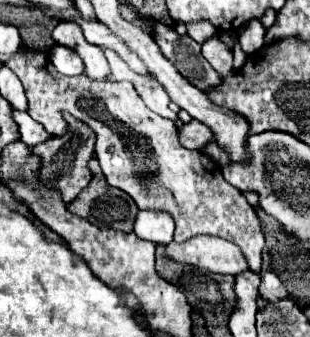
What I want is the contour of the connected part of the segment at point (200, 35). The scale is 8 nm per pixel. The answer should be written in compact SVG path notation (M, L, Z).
M188 22L186 28L188 28L188 36L200 44L216 32L216 28L210 22Z

